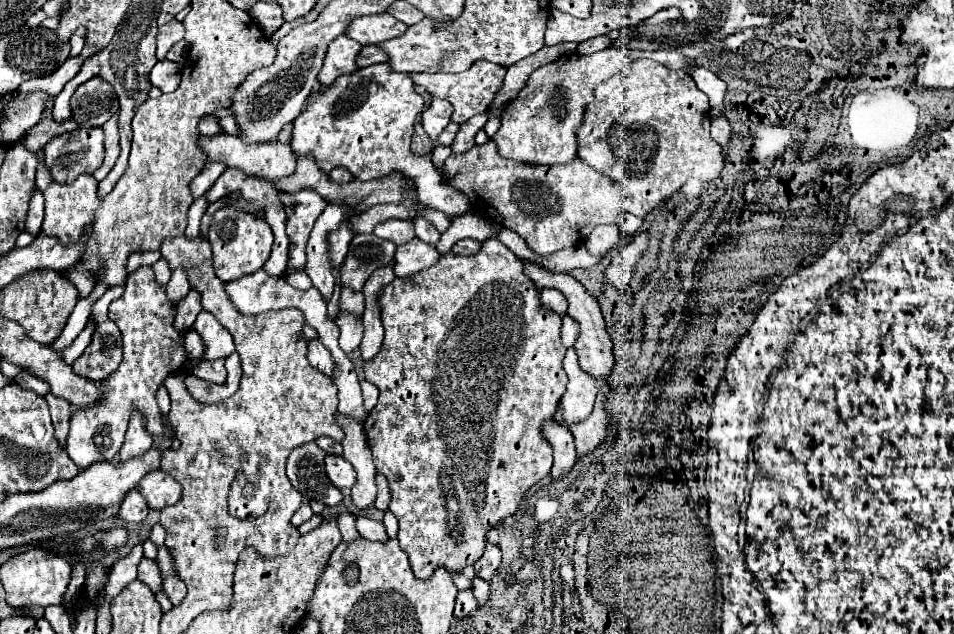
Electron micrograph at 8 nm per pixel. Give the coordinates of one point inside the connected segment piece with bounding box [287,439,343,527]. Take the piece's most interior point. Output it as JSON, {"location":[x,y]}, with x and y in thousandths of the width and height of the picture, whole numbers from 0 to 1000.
{"location":[320,741]}

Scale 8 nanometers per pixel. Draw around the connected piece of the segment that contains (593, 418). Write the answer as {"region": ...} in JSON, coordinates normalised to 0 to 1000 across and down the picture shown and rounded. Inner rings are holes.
{"region":[[[628,617],[622,651],[611,667],[605,667],[605,674],[596,677],[603,686],[603,702],[605,702],[605,721],[607,724],[611,724],[619,711],[624,711],[636,692],[636,670],[640,664],[640,655],[634,648],[634,632],[636,629],[634,629],[632,617]]]}

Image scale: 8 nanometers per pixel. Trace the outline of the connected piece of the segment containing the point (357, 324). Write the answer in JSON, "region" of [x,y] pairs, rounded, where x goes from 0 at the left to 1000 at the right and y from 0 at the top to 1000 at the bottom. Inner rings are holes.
{"region":[[[357,494],[351,503],[353,516],[355,516],[355,547],[362,557],[368,557],[376,547],[378,532],[381,532],[381,509],[378,509],[378,497],[370,497],[370,494]]]}

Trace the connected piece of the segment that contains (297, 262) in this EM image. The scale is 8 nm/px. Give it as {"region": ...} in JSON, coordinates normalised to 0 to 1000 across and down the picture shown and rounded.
{"region":[[[320,301],[320,304],[309,304],[307,308],[311,317],[309,336],[301,345],[301,371],[303,371],[303,424],[313,424],[320,421],[320,386],[322,386],[322,371],[326,368],[326,358],[330,345],[339,336],[341,320],[336,320],[336,311],[332,304]]]}

